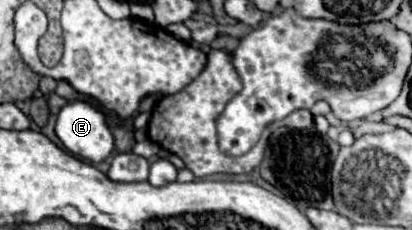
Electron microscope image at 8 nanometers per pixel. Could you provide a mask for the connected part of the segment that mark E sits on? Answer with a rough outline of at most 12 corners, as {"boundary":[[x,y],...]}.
{"boundary":[[86,101],[60,109],[56,135],[70,153],[108,159],[114,135]]}

